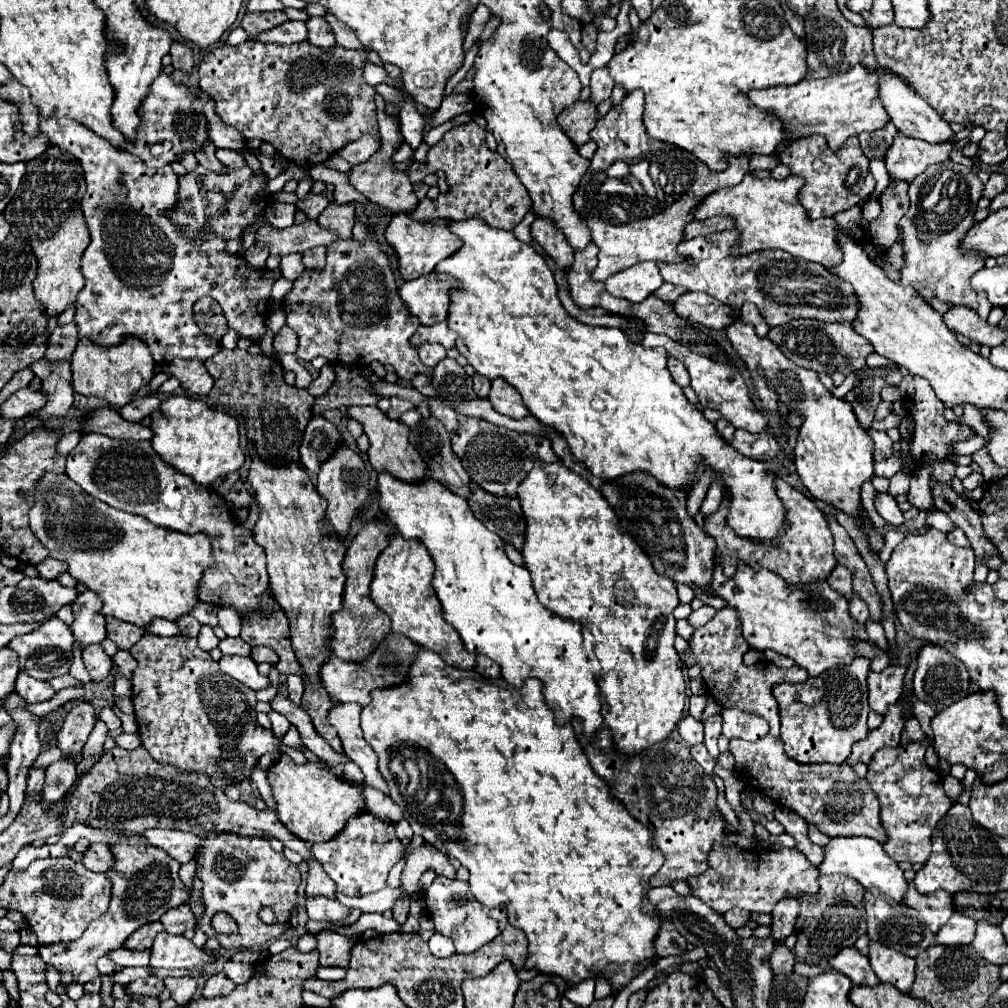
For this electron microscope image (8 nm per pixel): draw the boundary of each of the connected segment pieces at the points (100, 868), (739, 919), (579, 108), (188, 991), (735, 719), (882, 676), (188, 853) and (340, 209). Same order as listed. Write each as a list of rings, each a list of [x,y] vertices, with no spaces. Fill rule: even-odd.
[[[90,844],[82,854],[82,864],[92,872],[104,872],[112,864],[112,852],[106,844]]]
[[[732,908],[732,910],[728,910],[728,912],[724,914],[724,920],[726,920],[728,926],[732,926],[732,928],[744,926],[748,918],[750,918],[750,914],[748,914],[746,910],[740,910],[740,908]]]
[[[574,102],[572,106],[564,108],[558,116],[558,124],[564,130],[564,134],[568,138],[572,138],[572,142],[576,146],[586,144],[590,138],[590,130],[596,124],[596,106],[592,102]]]
[[[168,976],[168,978],[164,978],[164,984],[166,984],[168,992],[172,994],[172,998],[178,1002],[178,1006],[192,1000],[192,996],[196,992],[196,978],[192,978],[192,976],[182,976],[182,978]]]
[[[724,708],[722,718],[724,718],[722,734],[726,738],[742,738],[742,740],[756,742],[758,738],[768,734],[768,724],[754,714],[748,714],[746,710]]]
[[[890,664],[882,672],[868,674],[868,702],[874,712],[884,714],[890,704],[898,702],[904,686],[904,676],[906,666],[902,664]]]
[[[148,828],[144,830],[146,834],[142,834],[148,844],[162,848],[164,852],[168,852],[172,858],[176,858],[178,862],[190,862],[196,854],[196,850],[200,850],[200,840],[190,834],[190,832],[180,832],[180,830],[162,830],[162,828]]]
[[[330,202],[330,206],[324,210],[324,214],[320,214],[318,224],[324,230],[332,230],[334,234],[338,234],[338,238],[348,240],[352,238],[352,228],[354,228],[356,216],[354,216],[354,206],[352,204],[334,204]]]

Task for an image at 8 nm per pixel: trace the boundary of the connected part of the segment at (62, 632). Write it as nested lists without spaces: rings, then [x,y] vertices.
[[[52,618],[52,620],[44,622],[38,630],[12,638],[8,648],[12,648],[20,656],[22,672],[26,672],[28,676],[38,678],[38,680],[50,680],[54,676],[68,674],[68,670],[72,666],[72,644],[74,644],[74,638],[72,638],[70,626],[58,618]]]

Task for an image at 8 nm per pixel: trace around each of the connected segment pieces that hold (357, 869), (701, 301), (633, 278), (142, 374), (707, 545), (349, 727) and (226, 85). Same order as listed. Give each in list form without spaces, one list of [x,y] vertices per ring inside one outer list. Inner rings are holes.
[[[362,812],[352,816],[346,826],[328,842],[316,842],[312,856],[324,866],[324,872],[336,882],[338,892],[346,896],[364,896],[386,886],[390,868],[402,858],[404,844],[396,838],[394,824],[378,820],[376,816]]]
[[[694,292],[682,294],[676,300],[674,310],[682,318],[692,322],[692,324],[698,322],[702,326],[716,328],[716,330],[728,326],[734,320],[734,316],[738,316],[738,310],[732,312],[728,306],[724,306],[718,300],[714,300],[712,296],[708,296],[708,294],[694,294]]]
[[[640,262],[616,272],[604,284],[612,296],[640,302],[662,284],[662,276],[656,262]]]
[[[124,338],[124,342],[120,346],[114,346],[112,350],[100,350],[88,340],[78,342],[70,360],[70,368],[74,392],[82,396],[104,398],[114,410],[120,410],[122,406],[132,402],[138,390],[146,386],[154,376],[154,360],[148,354],[148,346],[144,346],[144,342],[140,342],[138,338]]]
[[[628,472],[600,486],[602,496],[614,508],[620,526],[650,556],[658,574],[672,578],[676,584],[698,584],[708,592],[708,574],[712,574],[716,540],[702,530],[686,510],[686,492],[660,486],[648,472]]]
[[[340,702],[340,704],[334,704],[330,708],[328,722],[330,722],[330,726],[336,728],[338,738],[342,740],[342,746],[344,746],[344,752],[348,754],[348,758],[362,768],[364,782],[370,784],[372,788],[378,788],[384,794],[388,794],[388,786],[382,780],[382,776],[378,772],[378,766],[376,766],[378,758],[376,758],[374,750],[362,738],[360,712],[362,712],[360,704]]]
[[[246,40],[240,46],[220,46],[204,56],[200,62],[200,88],[216,100],[216,114],[224,124],[236,128],[246,138],[268,142],[288,162],[302,168],[312,168],[326,162],[340,146],[358,140],[364,134],[378,134],[376,122],[376,88],[364,82],[364,64],[368,62],[366,50],[348,50],[334,46],[330,50],[316,48],[310,42],[290,46],[268,46],[262,42]]]

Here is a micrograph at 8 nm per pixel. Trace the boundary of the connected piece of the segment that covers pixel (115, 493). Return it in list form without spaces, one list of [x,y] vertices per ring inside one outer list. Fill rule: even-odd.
[[[84,434],[78,446],[66,456],[66,474],[90,496],[106,502],[112,508],[138,514],[148,518],[156,526],[164,526],[170,530],[178,530],[184,534],[196,534],[204,532],[212,542],[212,568],[208,568],[198,584],[198,598],[202,602],[210,602],[216,606],[236,606],[242,618],[246,618],[248,612],[258,610],[260,602],[258,596],[268,590],[268,574],[266,574],[266,554],[264,550],[254,542],[252,530],[246,530],[232,512],[226,508],[226,502],[222,496],[212,494],[210,488],[198,490],[198,486],[192,482],[190,476],[180,474],[178,470],[172,470],[166,462],[160,462],[160,456],[152,450],[152,444],[148,440],[114,440],[102,434]]]

